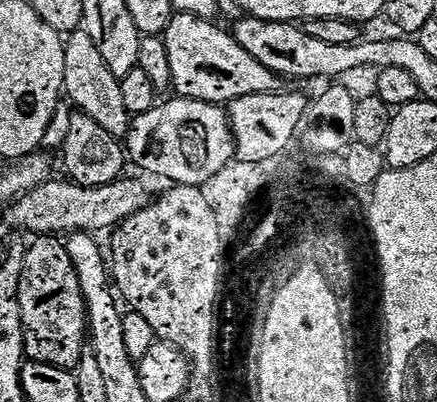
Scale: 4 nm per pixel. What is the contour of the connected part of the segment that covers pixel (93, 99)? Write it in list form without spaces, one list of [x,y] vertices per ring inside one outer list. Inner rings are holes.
[[[85,29],[73,31],[65,36],[64,81],[66,82],[64,91],[69,102],[81,114],[96,121],[96,125],[100,125],[104,133],[112,133],[114,139],[125,140],[126,134],[130,132],[132,116],[124,105],[122,80],[115,77],[112,69],[108,69],[104,57],[100,57],[100,49],[96,49],[96,41],[92,41],[92,37]]]

